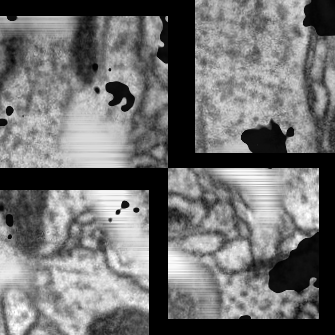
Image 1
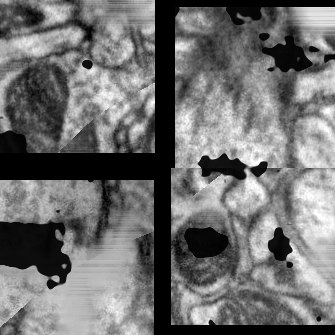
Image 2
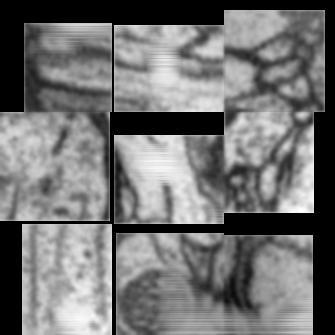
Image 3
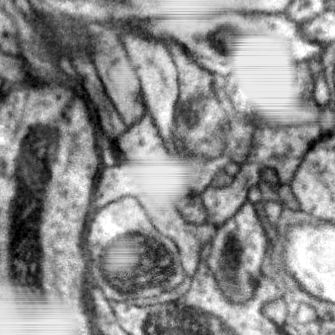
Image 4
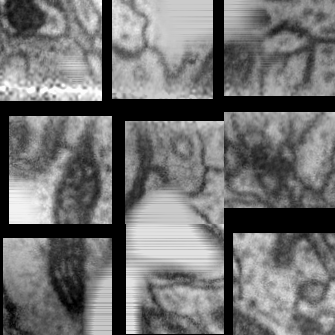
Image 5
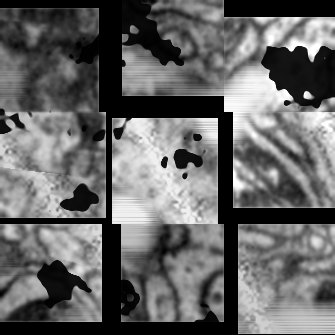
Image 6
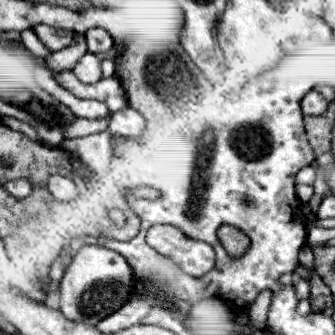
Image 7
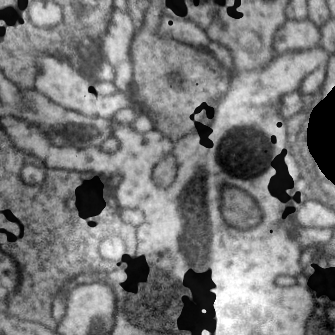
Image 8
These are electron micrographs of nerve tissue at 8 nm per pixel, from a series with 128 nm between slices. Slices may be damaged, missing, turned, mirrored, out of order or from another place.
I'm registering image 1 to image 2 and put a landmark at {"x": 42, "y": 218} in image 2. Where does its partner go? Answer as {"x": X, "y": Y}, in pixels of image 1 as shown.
{"x": 245, "y": 48}

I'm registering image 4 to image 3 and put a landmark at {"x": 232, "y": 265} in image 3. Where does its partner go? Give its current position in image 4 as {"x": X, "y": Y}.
{"x": 246, "y": 225}

